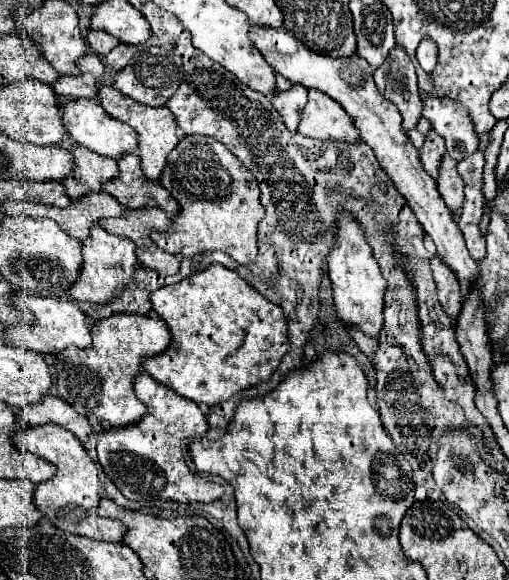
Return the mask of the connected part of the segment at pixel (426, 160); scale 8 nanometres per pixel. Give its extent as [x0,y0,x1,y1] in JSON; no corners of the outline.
[419,131,445,181]

